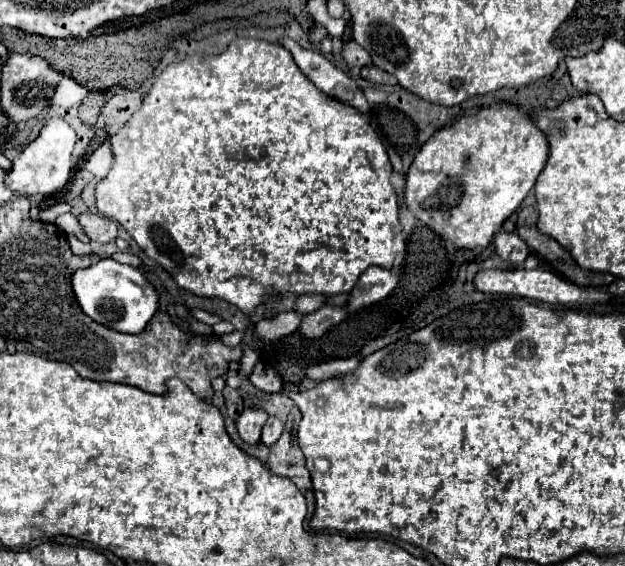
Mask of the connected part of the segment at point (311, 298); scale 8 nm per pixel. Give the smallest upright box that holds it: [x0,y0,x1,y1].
[294,295,326,315]

